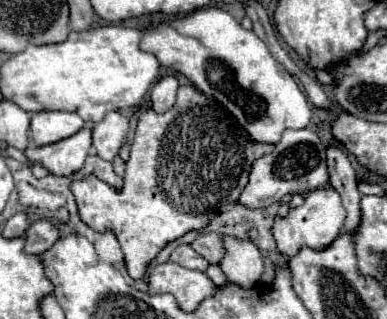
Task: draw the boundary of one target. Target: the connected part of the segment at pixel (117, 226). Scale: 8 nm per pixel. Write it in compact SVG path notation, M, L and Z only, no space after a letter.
M188 83L178 89L178 99L172 109L164 113L148 109L140 115L136 137L130 147L130 159L126 163L124 187L120 191L108 187L106 183L90 175L88 179L74 181L72 193L76 197L82 221L94 231L116 233L124 251L130 277L142 279L148 263L166 243L182 237L192 229L206 227L210 219L216 217L216 211L222 205L238 201L242 189L248 183L252 163L258 157L270 153L270 149L274 149L270 143L256 143L254 139L250 139L248 133L214 97L204 95L200 89Z

